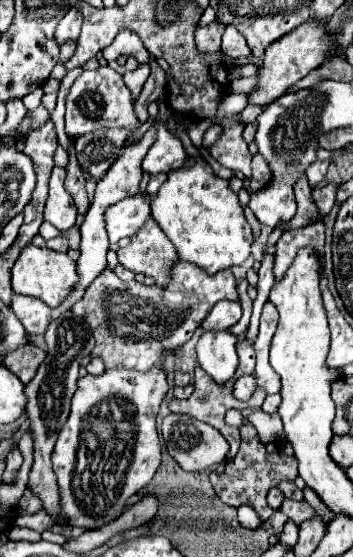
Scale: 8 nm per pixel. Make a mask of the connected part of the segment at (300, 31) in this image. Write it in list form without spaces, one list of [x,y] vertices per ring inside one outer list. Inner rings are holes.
[[[304,22],[294,32],[288,32],[286,36],[282,36],[282,40],[276,40],[274,44],[270,44],[266,48],[266,52],[264,52],[262,66],[256,72],[258,84],[248,94],[248,104],[266,106],[266,104],[274,102],[276,98],[280,98],[282,94],[286,94],[286,90],[290,86],[294,86],[310,70],[318,68],[320,64],[324,64],[328,60],[328,56],[332,52],[330,44],[332,42],[330,42],[330,38],[324,32],[324,22]]]

